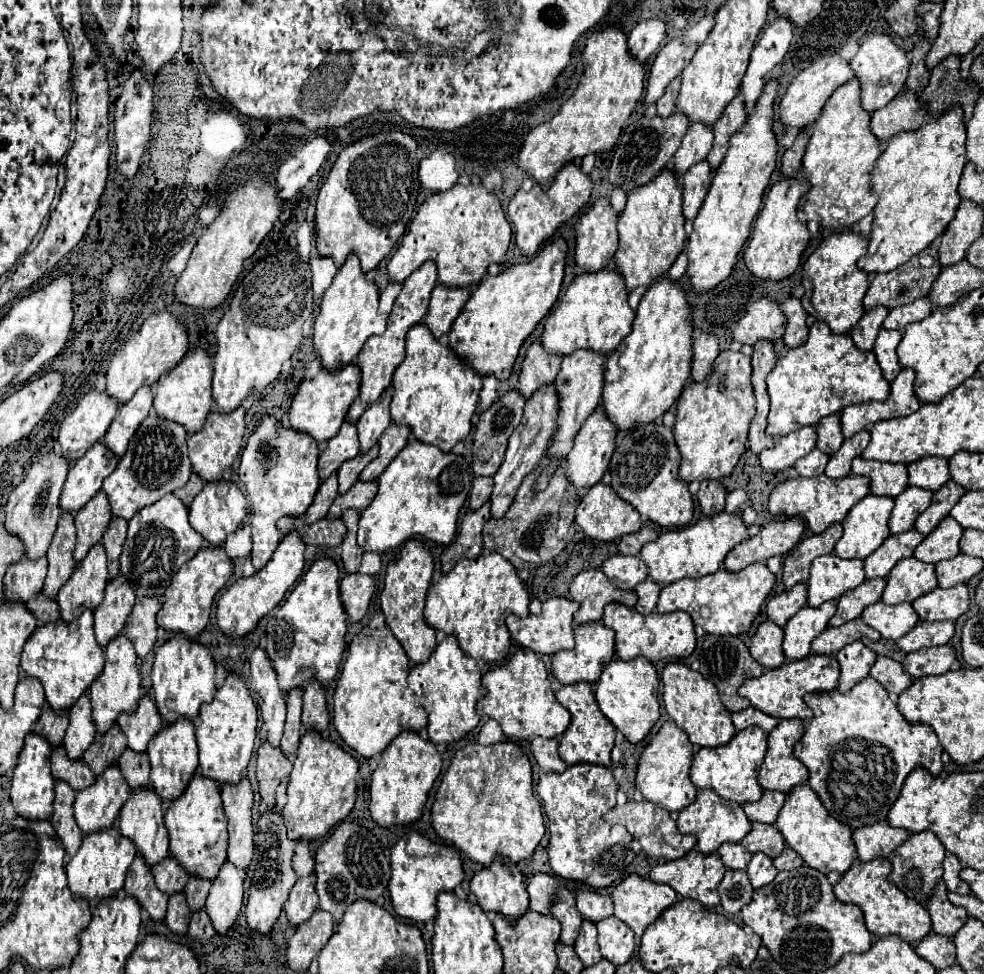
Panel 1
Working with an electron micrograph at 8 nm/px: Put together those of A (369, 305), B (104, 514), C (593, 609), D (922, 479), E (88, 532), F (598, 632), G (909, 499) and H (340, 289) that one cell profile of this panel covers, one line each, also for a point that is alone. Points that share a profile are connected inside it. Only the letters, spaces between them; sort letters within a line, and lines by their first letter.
A H
B E
C
D
F
G

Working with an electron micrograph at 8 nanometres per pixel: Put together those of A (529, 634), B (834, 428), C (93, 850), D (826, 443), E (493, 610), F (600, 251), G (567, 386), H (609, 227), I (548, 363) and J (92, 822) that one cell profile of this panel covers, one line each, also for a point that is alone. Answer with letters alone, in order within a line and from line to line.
A
B D
C
E
F H
G
I
J

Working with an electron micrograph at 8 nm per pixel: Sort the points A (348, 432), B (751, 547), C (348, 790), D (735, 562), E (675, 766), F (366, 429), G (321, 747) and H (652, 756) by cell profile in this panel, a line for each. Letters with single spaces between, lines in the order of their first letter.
A
B D
C G
E H
F

